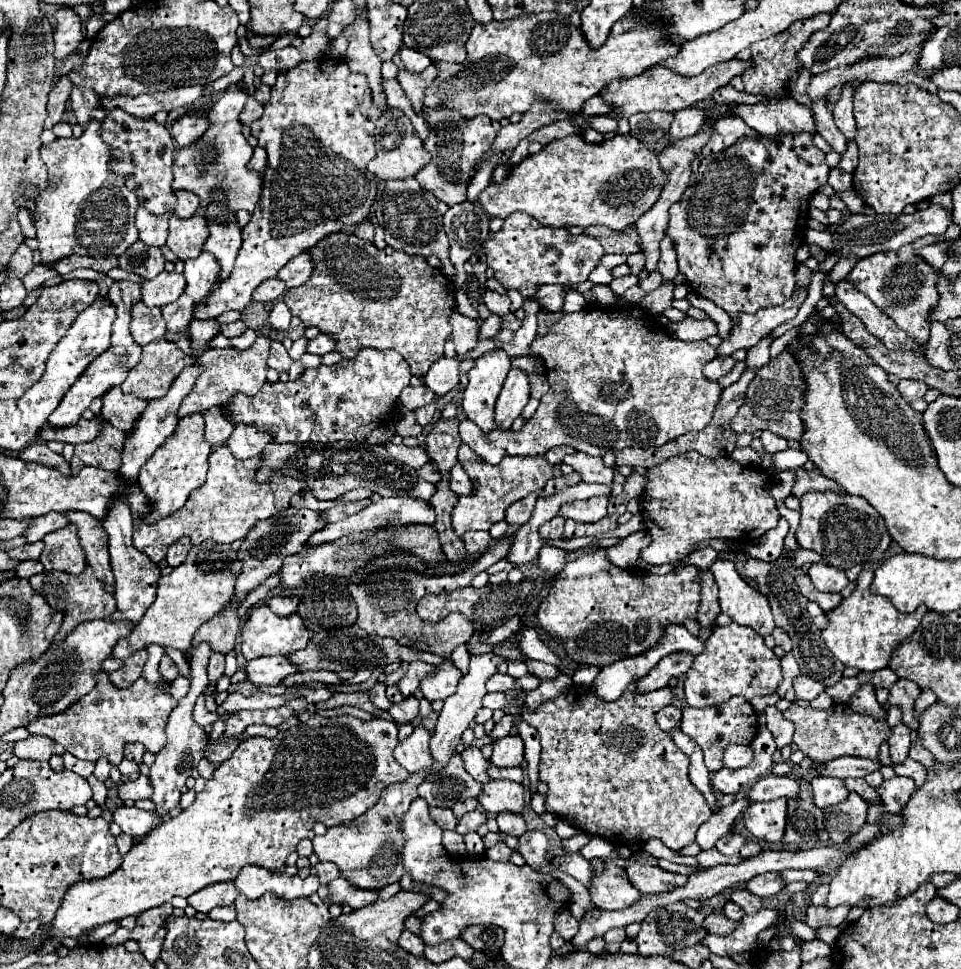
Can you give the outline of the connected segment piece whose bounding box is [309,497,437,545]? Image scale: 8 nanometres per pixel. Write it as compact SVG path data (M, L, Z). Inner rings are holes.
M387 497L387 499L379 499L377 503L371 503L367 509L343 519L343 521L337 521L337 523L331 523L327 527L323 527L321 531L317 531L309 543L311 545L321 545L321 543L327 543L327 541L333 541L333 539L339 539L347 533L353 533L353 531L365 531L365 529L379 529L379 527L397 527L397 525L407 525L407 523L427 523L427 525L433 525L437 519L435 515L435 507L431 503L427 503L425 499L411 499L411 497Z

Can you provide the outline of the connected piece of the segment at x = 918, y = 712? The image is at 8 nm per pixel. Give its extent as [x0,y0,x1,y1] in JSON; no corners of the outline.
[913,691,937,719]

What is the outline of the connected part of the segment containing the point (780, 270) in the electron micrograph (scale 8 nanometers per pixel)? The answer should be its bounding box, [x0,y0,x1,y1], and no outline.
[665,135,829,319]

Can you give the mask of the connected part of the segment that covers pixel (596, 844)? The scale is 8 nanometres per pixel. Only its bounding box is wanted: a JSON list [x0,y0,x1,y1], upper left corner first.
[579,835,615,861]

